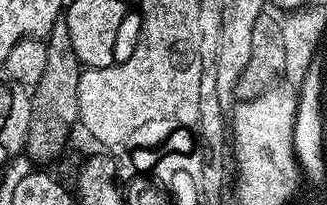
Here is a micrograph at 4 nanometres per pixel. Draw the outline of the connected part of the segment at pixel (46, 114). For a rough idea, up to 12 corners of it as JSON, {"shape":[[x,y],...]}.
{"shape":[[68,25],[45,40],[25,154],[50,165],[79,122],[83,73]]}

